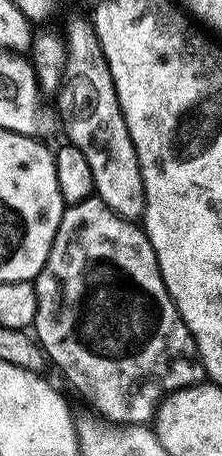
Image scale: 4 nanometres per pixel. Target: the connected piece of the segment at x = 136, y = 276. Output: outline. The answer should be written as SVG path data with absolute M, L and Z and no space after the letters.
M95 196L73 202L65 209L62 220L58 224L58 232L52 241L46 264L40 270L40 275L34 279L36 287L36 321L34 323L34 338L39 349L48 353L48 358L56 366L69 370L72 374L84 378L88 385L88 394L96 405L95 411L109 421L121 424L148 424L153 421L156 407L169 392L183 389L185 386L195 386L205 377L204 365L200 362L200 355L196 352L196 341L192 333L186 328L166 284L162 280L162 272L158 268L158 260L154 248L150 244L148 235L135 221L123 218L110 209L102 199Z

